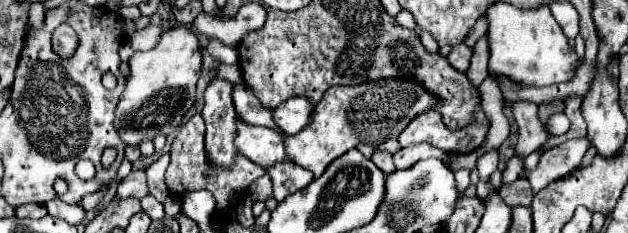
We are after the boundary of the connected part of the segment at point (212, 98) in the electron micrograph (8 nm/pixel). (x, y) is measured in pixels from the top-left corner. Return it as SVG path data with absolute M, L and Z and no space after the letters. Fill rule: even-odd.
M215 77L203 97L203 119L205 119L205 149L207 155L211 157L213 165L223 165L231 167L235 161L235 107L231 101L231 89L233 83Z

